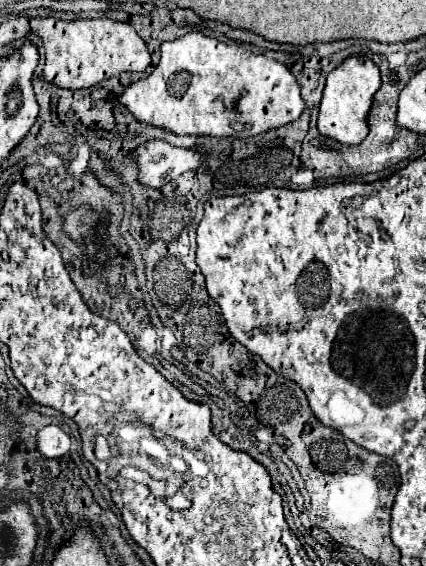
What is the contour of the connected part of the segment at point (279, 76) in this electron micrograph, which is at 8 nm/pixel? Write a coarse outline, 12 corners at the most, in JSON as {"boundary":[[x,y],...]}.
{"boundary":[[190,32],[118,100],[192,136],[304,110],[278,60]]}

